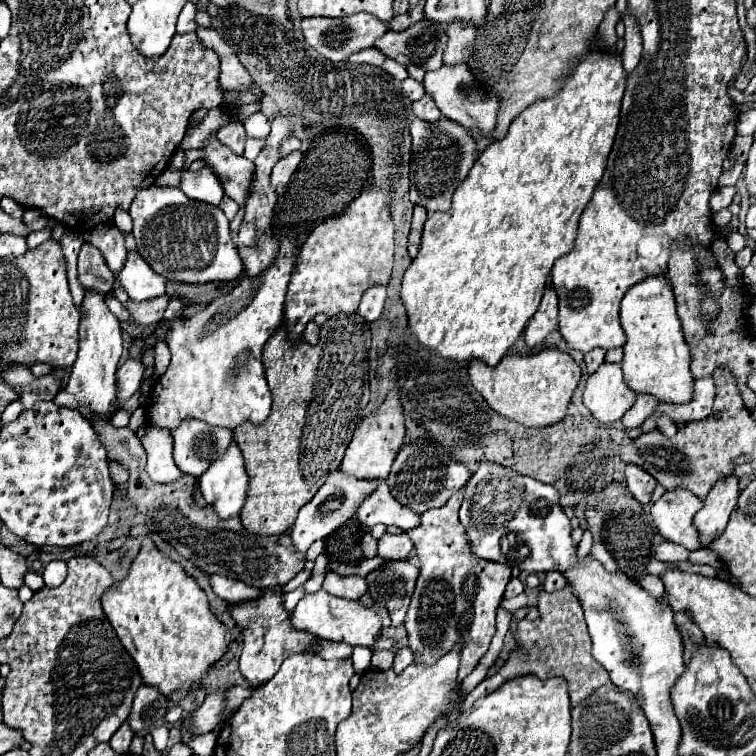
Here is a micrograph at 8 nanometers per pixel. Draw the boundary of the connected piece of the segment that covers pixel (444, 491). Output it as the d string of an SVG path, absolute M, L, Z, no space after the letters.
M419 438L415 442L405 444L399 450L399 454L391 466L387 484L389 484L391 494L403 506L423 514L429 508L443 506L459 488L465 486L469 476L471 476L469 468L463 462L459 462L455 456L451 456L439 442L429 440L429 438L427 440Z

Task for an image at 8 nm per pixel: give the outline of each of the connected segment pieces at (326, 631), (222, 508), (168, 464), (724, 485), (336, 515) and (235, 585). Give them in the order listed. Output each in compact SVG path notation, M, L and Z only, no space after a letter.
M319 590L315 594L305 594L305 598L301 598L301 602L295 606L295 610L291 614L291 622L295 628L309 630L327 640L345 642L351 646L365 646L369 650L373 650L373 646L379 638L379 632L381 632L381 620L373 606L367 608L359 600L349 602L343 598L335 598L335 596L327 594L325 590Z
M233 442L227 452L199 476L199 488L207 504L211 504L221 518L231 518L239 514L245 504L247 480L241 450Z
M141 426L137 432L145 452L147 452L147 472L157 484L171 484L183 476L183 472L173 462L173 438L167 430Z
M735 474L719 478L717 484L707 494L703 508L695 514L695 528L699 532L703 548L707 548L707 542L711 542L715 536L719 536L719 532L725 530L729 514L737 504L737 496L739 496L739 478Z
M335 470L331 474L331 480L327 480L319 488L315 498L299 510L297 522L289 530L295 548L299 552L305 552L315 540L321 540L321 538L329 536L331 532L335 532L339 526L343 526L349 518L353 518L353 514L359 508L359 502L363 502L369 496L369 492L375 492L375 484L377 484L377 480L359 480L355 476L347 476L347 474L339 472L339 470Z
M207 574L209 582L211 582L211 588L213 592L229 602L229 604L235 604L235 602L247 602L247 600L255 600L261 590L259 588L251 588L251 586L245 586L243 582L239 580L233 580L233 578L227 578L227 576L219 576L219 574Z

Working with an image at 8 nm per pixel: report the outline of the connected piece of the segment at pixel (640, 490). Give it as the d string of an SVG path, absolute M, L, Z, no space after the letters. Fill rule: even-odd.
M629 464L625 468L625 482L627 482L627 488L637 502L641 502L641 504L651 502L651 494L657 486L657 480L651 474L647 474L643 468L639 468L635 464Z

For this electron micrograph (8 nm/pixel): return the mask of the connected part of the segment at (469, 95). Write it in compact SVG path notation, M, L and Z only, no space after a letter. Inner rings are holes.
M443 64L439 70L427 72L423 78L423 88L425 94L429 94L435 100L443 118L449 118L465 128L479 128L483 134L489 134L495 128L499 100L479 90L473 74L465 64L455 64L455 66Z

